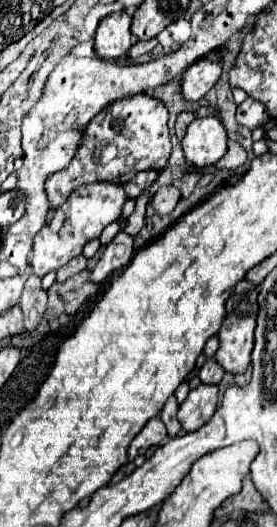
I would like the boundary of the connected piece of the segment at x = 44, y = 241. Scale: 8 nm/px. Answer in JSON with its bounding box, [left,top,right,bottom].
[32,182,128,278]

